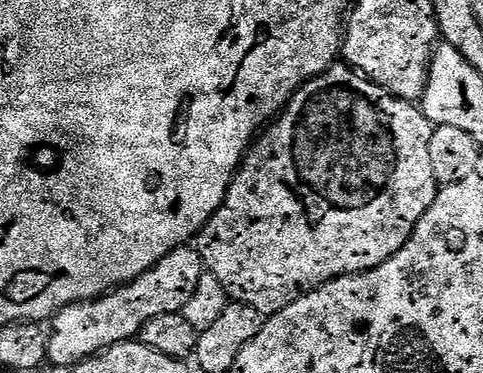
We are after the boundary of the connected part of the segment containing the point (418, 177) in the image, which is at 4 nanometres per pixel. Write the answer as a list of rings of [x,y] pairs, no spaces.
[[[349,65],[329,67],[315,79],[303,83],[281,114],[251,142],[238,170],[234,172],[234,180],[226,190],[224,201],[196,236],[196,249],[202,258],[203,268],[210,271],[212,277],[220,281],[220,285],[224,285],[227,300],[252,305],[252,309],[256,309],[263,317],[269,317],[295,303],[300,296],[324,286],[328,281],[340,278],[341,275],[359,275],[361,271],[371,271],[376,269],[376,265],[384,265],[384,261],[388,261],[388,257],[396,254],[406,244],[408,237],[412,237],[420,217],[424,217],[438,195],[440,185],[432,173],[428,149],[428,145],[432,145],[434,128],[434,124],[422,112],[421,106],[397,99],[365,75],[359,75]]]

